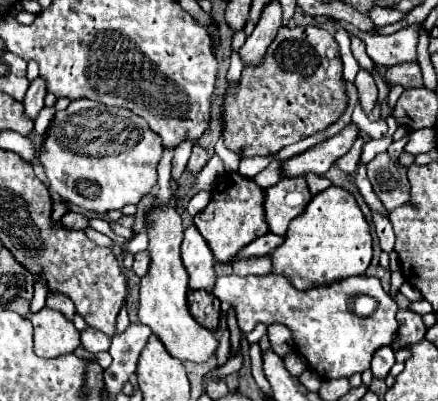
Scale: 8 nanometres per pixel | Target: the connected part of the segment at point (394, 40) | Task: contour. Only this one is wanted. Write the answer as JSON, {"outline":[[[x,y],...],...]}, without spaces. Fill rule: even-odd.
{"outline":[[[343,23],[343,27],[347,27],[351,33],[355,33],[357,37],[361,37],[365,41],[367,55],[377,65],[393,67],[397,63],[417,61],[415,47],[417,47],[419,37],[418,24],[409,25],[409,27],[405,27],[393,35],[367,35],[367,33],[357,31],[349,23]]]}

